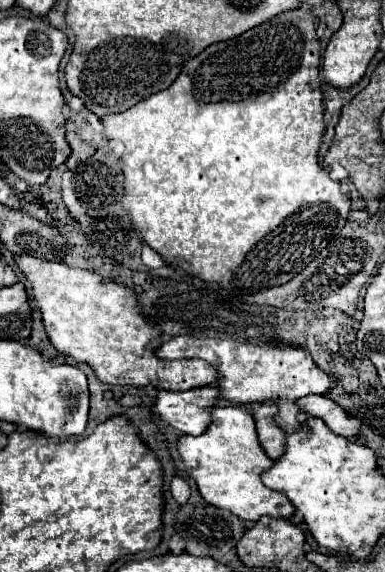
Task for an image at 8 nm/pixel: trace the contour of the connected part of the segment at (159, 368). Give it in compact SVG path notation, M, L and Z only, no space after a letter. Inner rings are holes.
M20 255L16 259L16 265L24 271L24 275L28 277L28 281L32 285L34 303L42 311L44 327L46 327L46 333L48 333L52 345L60 353L74 357L76 361L88 363L96 371L96 375L102 383L134 385L134 387L152 385L156 389L166 389L166 391L188 391L194 387L206 387L206 385L218 383L220 375L218 375L216 367L206 361L200 361L200 359L164 361L164 359L156 357L154 343L156 343L156 349L162 345L162 339L160 339L162 333L156 329L156 339L154 339L152 327L142 317L140 303L136 301L134 293L130 289L126 289L124 285L114 283L114 281L104 281L104 279L100 279L100 275L96 275L94 271L88 271L88 269L74 269L64 263L36 259L30 255Z

